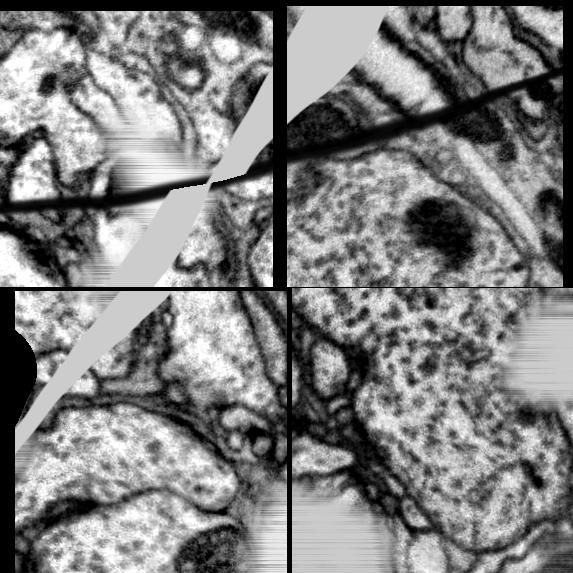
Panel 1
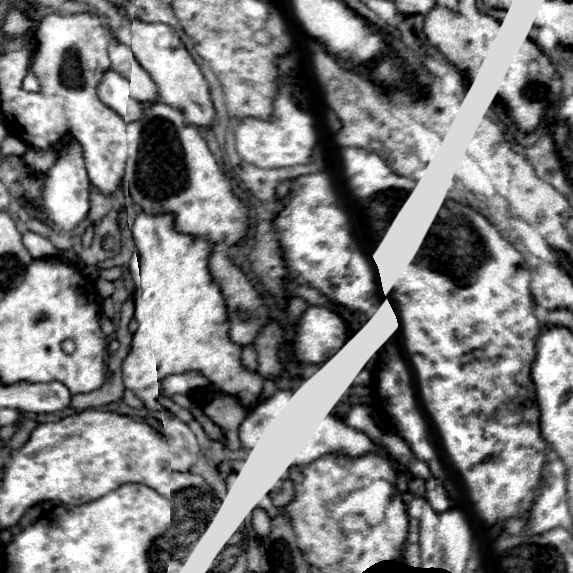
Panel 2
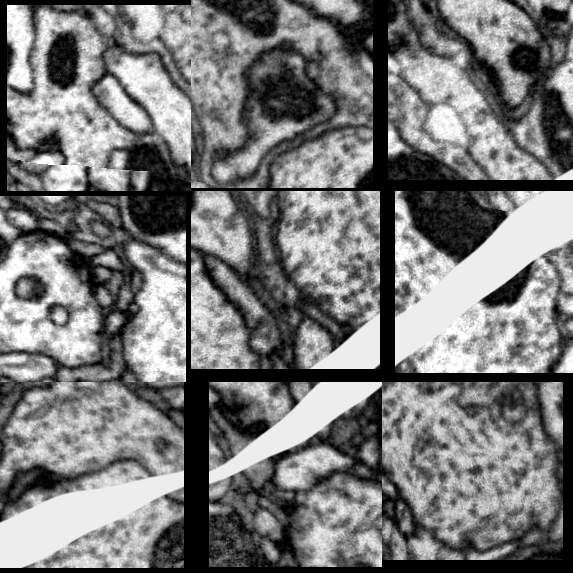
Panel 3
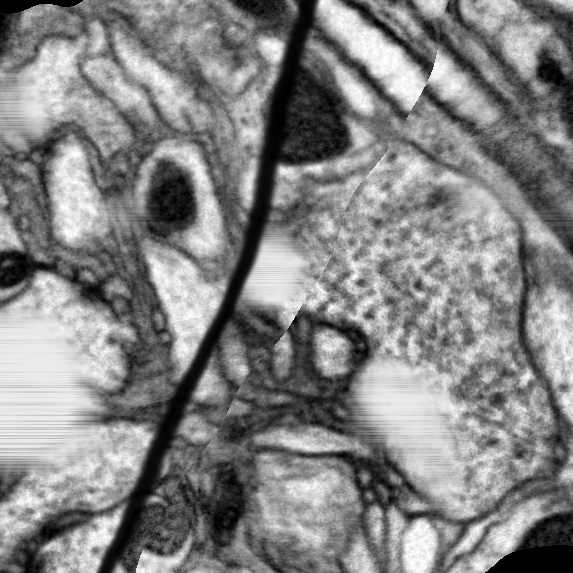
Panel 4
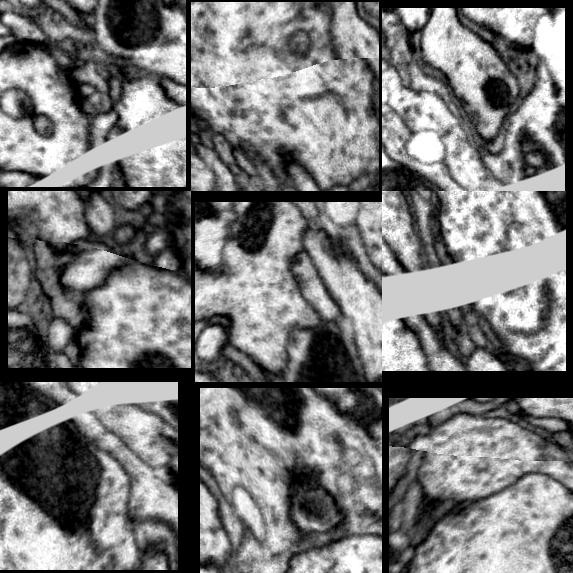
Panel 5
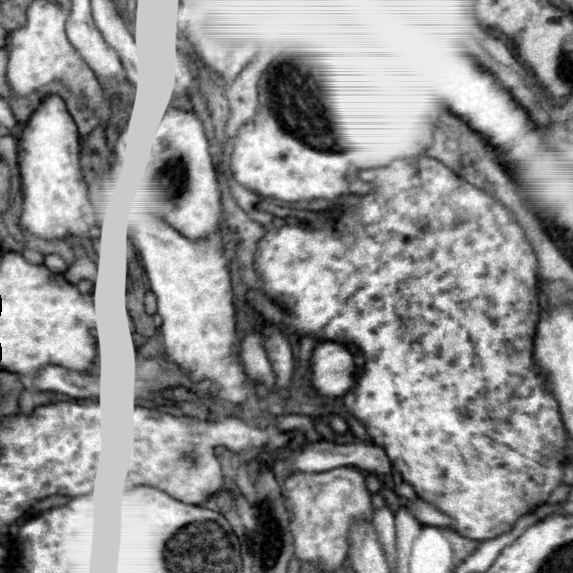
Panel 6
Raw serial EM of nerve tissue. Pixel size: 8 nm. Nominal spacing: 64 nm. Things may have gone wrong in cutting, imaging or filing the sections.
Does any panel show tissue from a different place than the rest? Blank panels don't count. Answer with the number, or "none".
none

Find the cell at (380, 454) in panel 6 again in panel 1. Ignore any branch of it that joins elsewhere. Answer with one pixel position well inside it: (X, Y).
(305, 456)

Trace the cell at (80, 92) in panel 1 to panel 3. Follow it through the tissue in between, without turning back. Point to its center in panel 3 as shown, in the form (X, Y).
(129, 114)

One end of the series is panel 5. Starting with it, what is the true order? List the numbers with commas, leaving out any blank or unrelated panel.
5, 3, 2, 1, 4, 6

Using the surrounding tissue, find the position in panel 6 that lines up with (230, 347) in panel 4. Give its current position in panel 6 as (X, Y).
(250, 341)

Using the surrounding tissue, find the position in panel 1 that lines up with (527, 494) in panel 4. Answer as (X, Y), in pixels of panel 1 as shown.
(543, 528)

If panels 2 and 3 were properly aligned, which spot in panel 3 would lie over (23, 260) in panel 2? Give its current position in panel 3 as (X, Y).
(9, 236)

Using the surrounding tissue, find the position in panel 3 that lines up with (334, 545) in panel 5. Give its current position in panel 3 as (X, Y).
(311, 135)

